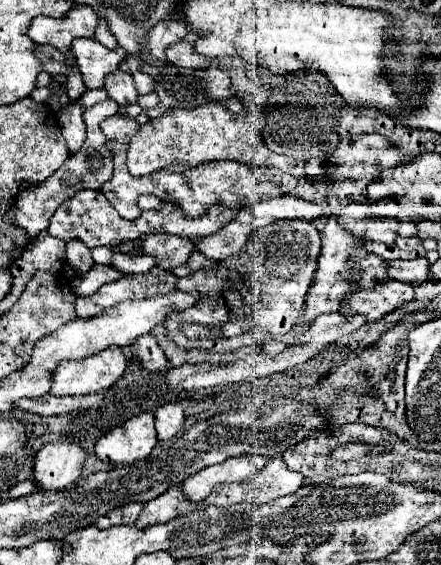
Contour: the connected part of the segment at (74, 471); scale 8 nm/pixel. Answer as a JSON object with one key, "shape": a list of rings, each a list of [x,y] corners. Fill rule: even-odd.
{"shape":[[[74,439],[42,445],[34,463],[34,479],[42,489],[68,489],[76,485],[86,461],[86,449]]]}

